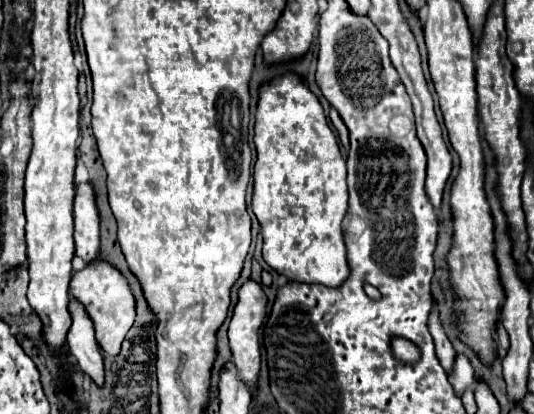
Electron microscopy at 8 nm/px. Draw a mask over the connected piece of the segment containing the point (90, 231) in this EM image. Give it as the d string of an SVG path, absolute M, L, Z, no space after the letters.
M82 184L76 188L74 198L74 242L76 242L76 256L90 264L98 258L100 250L100 236L98 236L98 210L96 200L90 184Z

